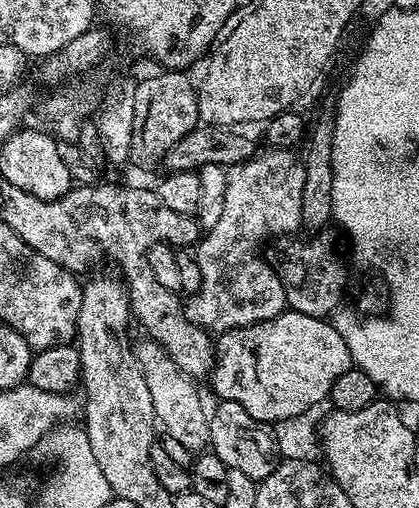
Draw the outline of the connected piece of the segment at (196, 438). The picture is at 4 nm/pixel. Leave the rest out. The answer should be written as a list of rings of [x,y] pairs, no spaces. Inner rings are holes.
[[[157,343],[154,347],[142,347],[142,361],[138,365],[144,373],[144,381],[148,381],[148,397],[152,397],[155,420],[161,430],[175,441],[180,441],[184,449],[201,453],[207,450],[210,442],[210,416],[207,408],[202,408],[202,399],[194,388],[197,387],[195,380],[182,372],[164,348],[158,351],[160,346]]]

